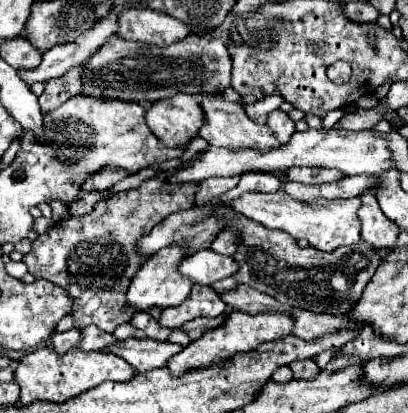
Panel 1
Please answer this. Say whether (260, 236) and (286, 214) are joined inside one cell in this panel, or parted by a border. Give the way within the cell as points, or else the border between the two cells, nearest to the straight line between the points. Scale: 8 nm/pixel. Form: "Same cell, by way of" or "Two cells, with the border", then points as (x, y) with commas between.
Two cells, with the border (231, 208), (235, 212), (245, 215), (248, 219), (261, 223), (264, 227), (283, 231), (296, 240)

